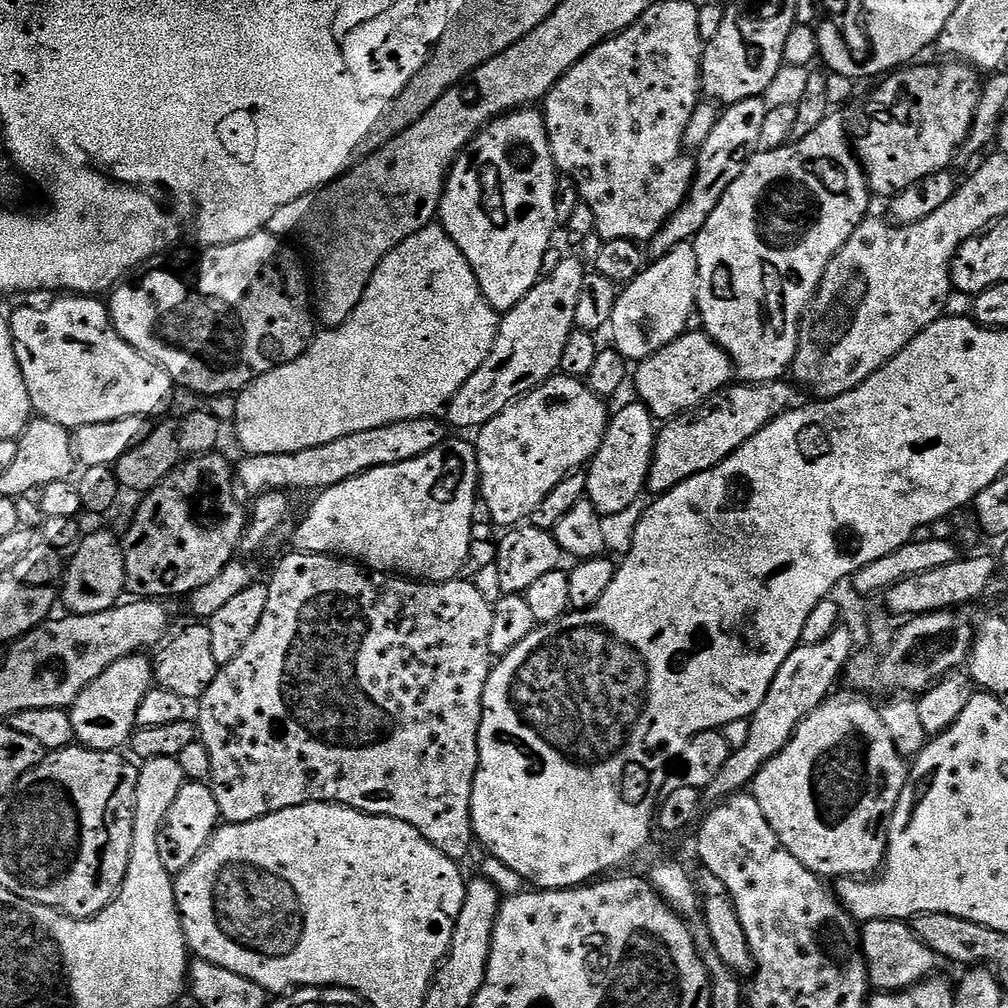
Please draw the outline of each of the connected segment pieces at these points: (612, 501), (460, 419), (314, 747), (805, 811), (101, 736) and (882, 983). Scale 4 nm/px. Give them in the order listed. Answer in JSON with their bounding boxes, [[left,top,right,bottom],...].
[[586,402,657,516],[446,258,586,430],[198,550,494,862],[750,691,910,878],[70,658,153,752],[862,920,938,992]]

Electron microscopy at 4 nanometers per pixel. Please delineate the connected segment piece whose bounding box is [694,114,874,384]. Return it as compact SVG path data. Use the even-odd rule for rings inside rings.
M830 114L818 125L814 134L806 134L806 138L792 140L787 146L769 152L757 152L748 159L747 166L734 178L730 190L722 194L718 206L714 206L714 214L706 218L706 226L694 238L696 257L698 258L698 274L696 275L696 312L698 320L702 323L703 331L715 344L720 344L722 350L732 359L734 376L737 381L746 384L765 384L771 380L779 380L791 369L792 360L798 350L798 338L800 337L800 322L804 319L804 313L808 311L809 304L816 297L816 291L820 288L822 278L826 274L826 266L842 250L842 246L854 234L856 227L869 219L868 203L874 200L873 193L868 186L868 176L860 167L860 161L856 159L853 145L849 143L850 132L844 129L844 120L836 114Z

